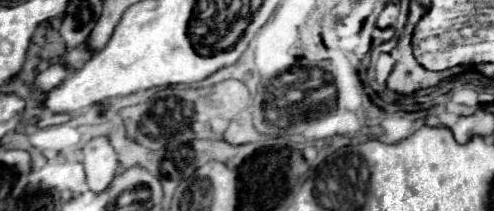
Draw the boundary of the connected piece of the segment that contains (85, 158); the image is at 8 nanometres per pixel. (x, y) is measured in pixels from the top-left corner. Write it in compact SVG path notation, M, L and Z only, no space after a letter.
M107 137L91 139L81 151L81 161L85 165L89 189L95 193L101 193L103 189L107 189L107 185L111 183L111 177L117 173L117 167L119 167L117 153L111 147Z

